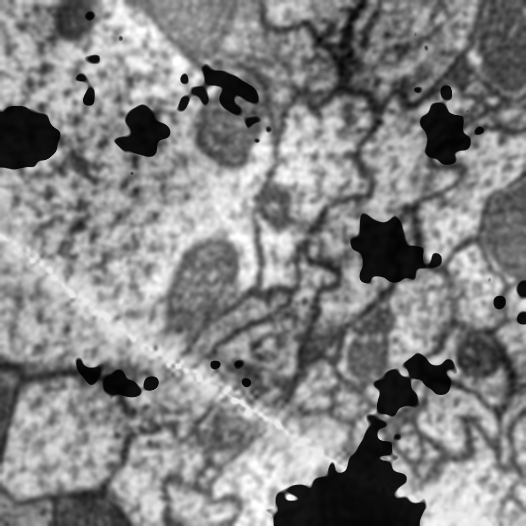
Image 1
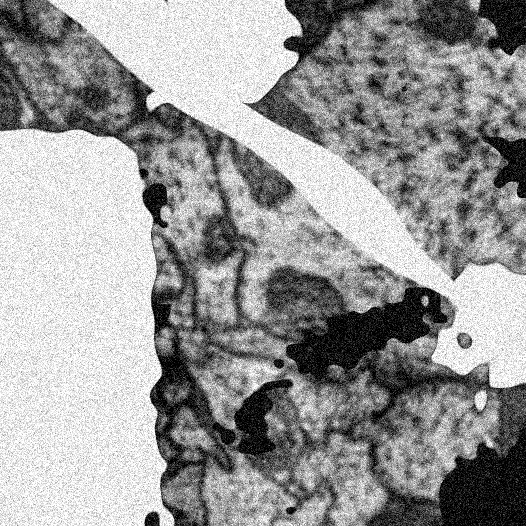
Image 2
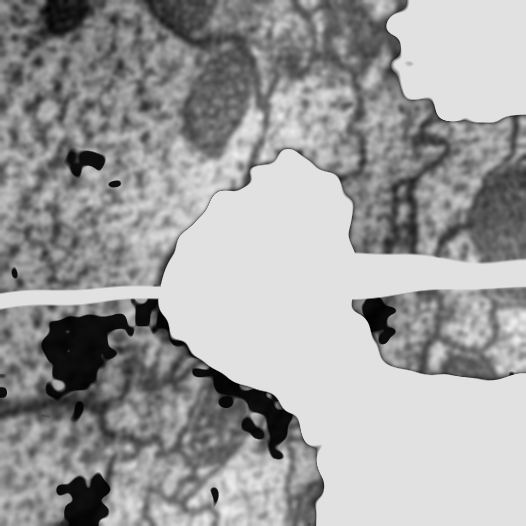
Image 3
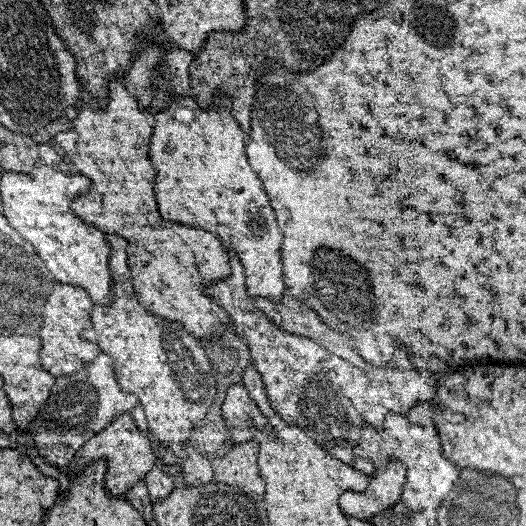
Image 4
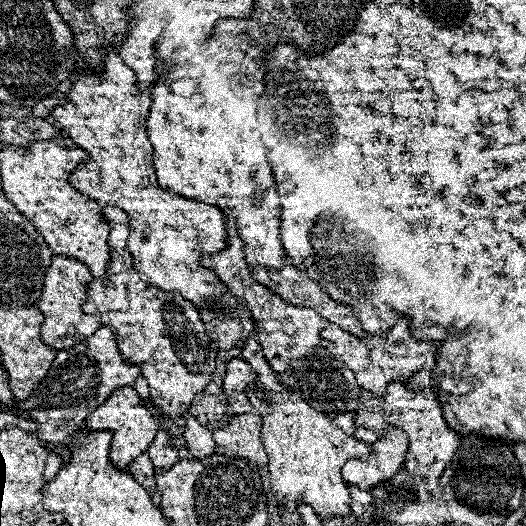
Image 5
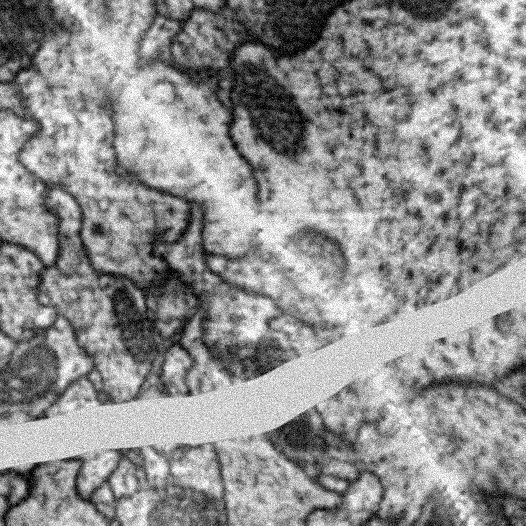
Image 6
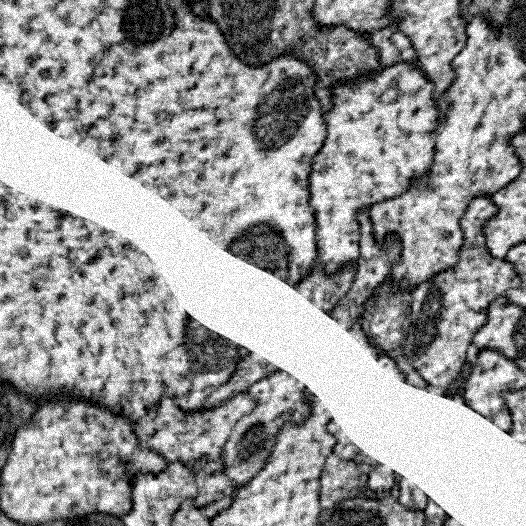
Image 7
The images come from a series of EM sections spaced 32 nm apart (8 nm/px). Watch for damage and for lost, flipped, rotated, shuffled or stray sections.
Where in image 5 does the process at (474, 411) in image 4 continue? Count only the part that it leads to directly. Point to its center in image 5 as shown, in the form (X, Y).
(515, 390)

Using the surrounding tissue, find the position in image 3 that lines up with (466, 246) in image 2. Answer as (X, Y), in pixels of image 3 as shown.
(45, 267)

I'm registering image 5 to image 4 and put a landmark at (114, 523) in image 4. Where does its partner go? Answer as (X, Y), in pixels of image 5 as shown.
(116, 498)

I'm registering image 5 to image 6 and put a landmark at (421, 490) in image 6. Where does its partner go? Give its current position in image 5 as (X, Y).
(443, 445)

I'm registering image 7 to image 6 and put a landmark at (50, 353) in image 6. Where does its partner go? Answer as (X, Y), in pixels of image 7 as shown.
(518, 326)

